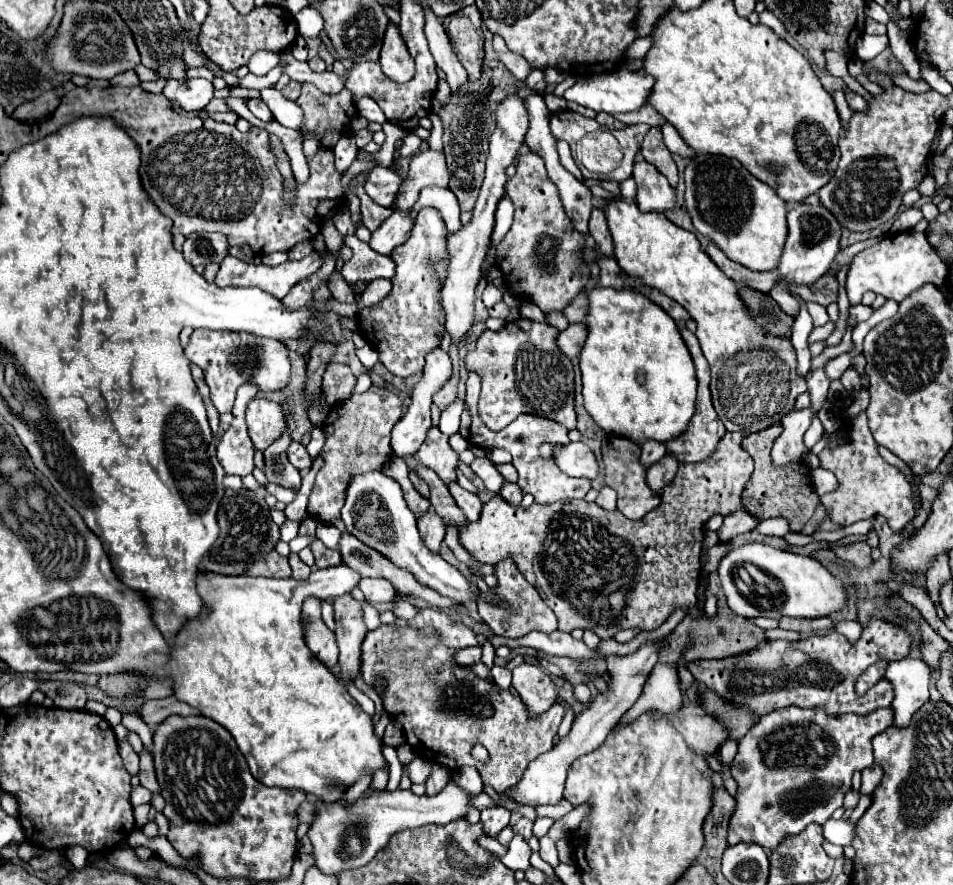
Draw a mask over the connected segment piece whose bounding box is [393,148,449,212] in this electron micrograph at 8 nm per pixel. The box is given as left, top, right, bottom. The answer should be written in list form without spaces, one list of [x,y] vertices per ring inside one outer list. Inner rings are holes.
[[[431,148],[425,152],[417,152],[411,158],[411,170],[397,192],[397,200],[393,210],[409,212],[411,206],[419,200],[419,192],[425,186],[441,186],[449,184],[449,170],[445,164],[445,156],[441,152],[433,152]]]

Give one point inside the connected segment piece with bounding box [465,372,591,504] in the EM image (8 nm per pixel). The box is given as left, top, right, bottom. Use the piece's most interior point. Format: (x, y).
(542, 478)

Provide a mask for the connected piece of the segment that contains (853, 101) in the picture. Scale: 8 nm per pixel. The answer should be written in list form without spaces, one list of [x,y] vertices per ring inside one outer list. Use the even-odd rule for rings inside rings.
[[[845,90],[845,98],[847,98],[847,104],[849,104],[849,108],[851,108],[851,110],[865,112],[867,102],[865,102],[859,94],[855,94],[855,92],[851,92],[851,90]]]

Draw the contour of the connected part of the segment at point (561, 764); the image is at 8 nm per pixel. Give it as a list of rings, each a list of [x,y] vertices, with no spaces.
[[[663,640],[647,642],[637,652],[633,652],[629,656],[607,656],[607,668],[609,668],[609,674],[611,674],[609,692],[599,694],[593,700],[593,704],[589,706],[589,710],[585,710],[581,716],[575,718],[569,736],[563,738],[563,740],[559,740],[559,744],[555,744],[553,750],[537,756],[527,766],[527,770],[525,770],[523,778],[519,780],[519,784],[515,784],[513,788],[509,788],[505,794],[509,794],[515,802],[527,804],[527,806],[557,804],[557,802],[561,802],[563,800],[565,778],[567,778],[567,770],[569,770],[571,762],[577,760],[583,754],[589,754],[589,752],[597,750],[605,742],[605,736],[609,736],[609,730],[613,730],[615,724],[619,722],[619,718],[635,704],[635,700],[643,692],[643,684],[645,684],[647,676],[651,674],[653,666],[657,664],[657,652],[659,652],[657,646],[661,642]]]

